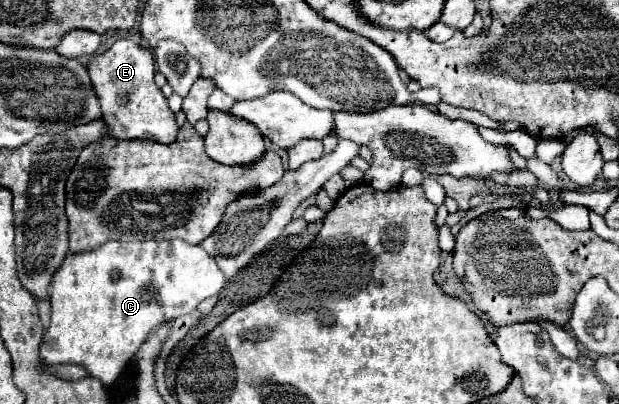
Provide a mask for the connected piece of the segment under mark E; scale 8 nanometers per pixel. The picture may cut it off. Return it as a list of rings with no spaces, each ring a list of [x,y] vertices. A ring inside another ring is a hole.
[[[117,40],[105,54],[95,56],[87,70],[103,108],[103,120],[111,128],[115,140],[151,138],[161,144],[171,144],[177,138],[179,126],[175,114],[153,80],[155,60],[149,48],[143,48],[133,40]]]

